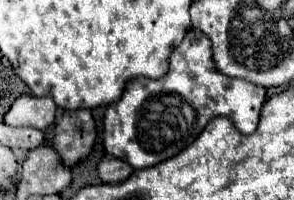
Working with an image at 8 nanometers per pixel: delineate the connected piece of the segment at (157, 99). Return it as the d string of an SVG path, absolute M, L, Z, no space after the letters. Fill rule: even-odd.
M189 29L183 43L171 53L169 71L161 79L133 79L127 83L119 103L111 103L105 111L103 119L103 147L108 155L127 161L135 169L145 169L157 165L165 159L175 157L187 145L195 141L195 137L205 129L205 125L223 115L229 117L241 133L253 133L259 123L259 113L265 103L265 87L255 87L245 79L229 79L213 67L211 43L203 31Z

